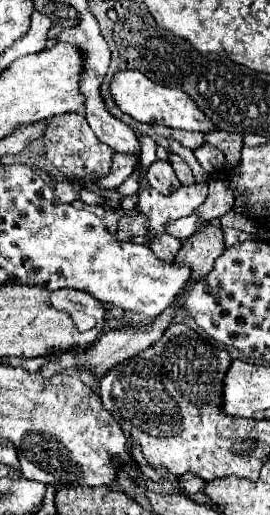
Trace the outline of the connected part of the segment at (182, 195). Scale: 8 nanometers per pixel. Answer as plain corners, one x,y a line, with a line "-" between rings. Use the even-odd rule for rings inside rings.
196,183
188,185
188,187
180,185
170,195
162,195
154,189
142,189
138,209
140,209
140,213
144,213
148,217
150,239
156,235
162,235
164,225
170,219
180,219
180,217
192,215
194,209
204,203
206,195
208,195
208,187
196,185

